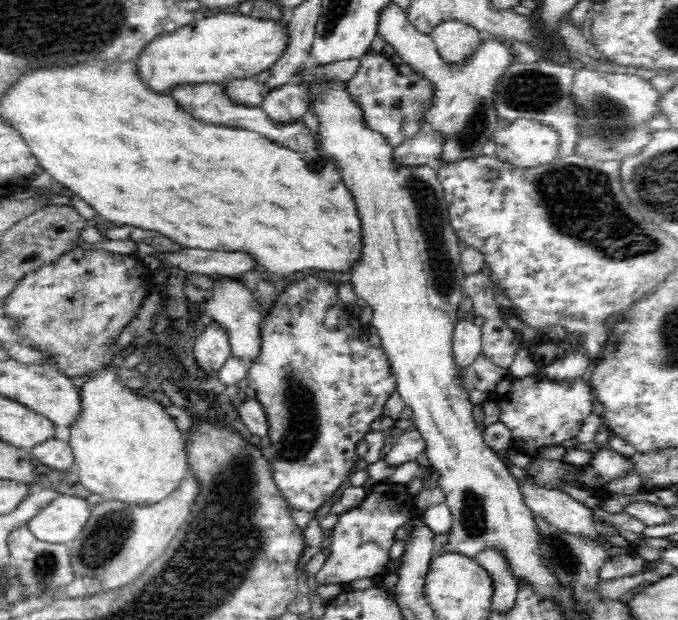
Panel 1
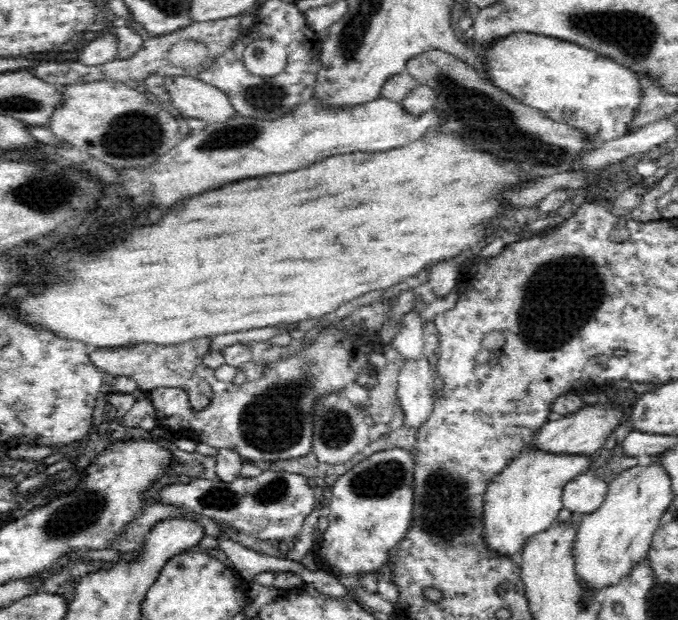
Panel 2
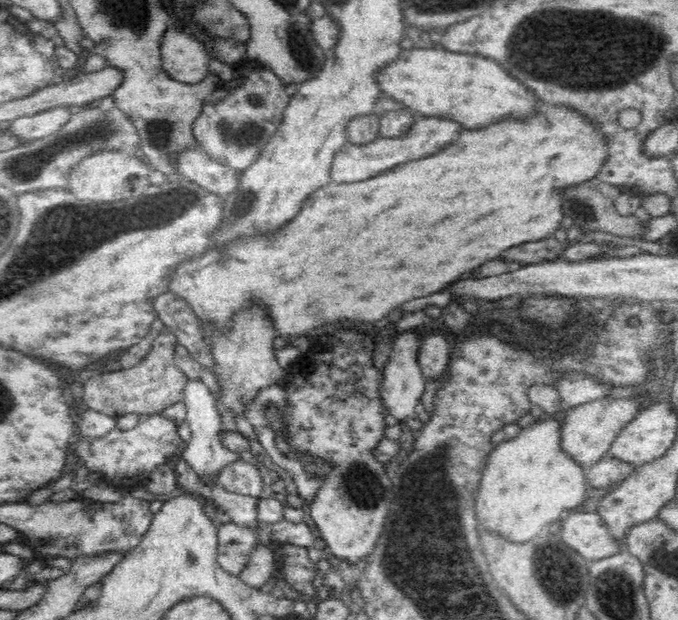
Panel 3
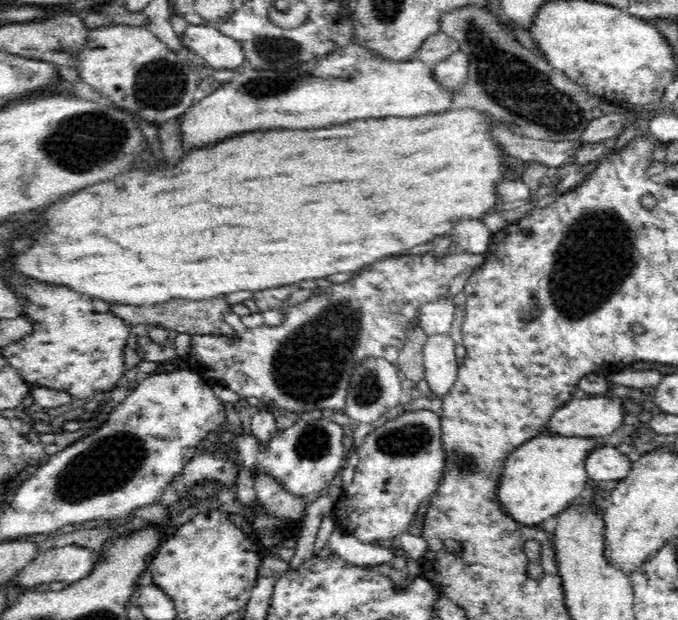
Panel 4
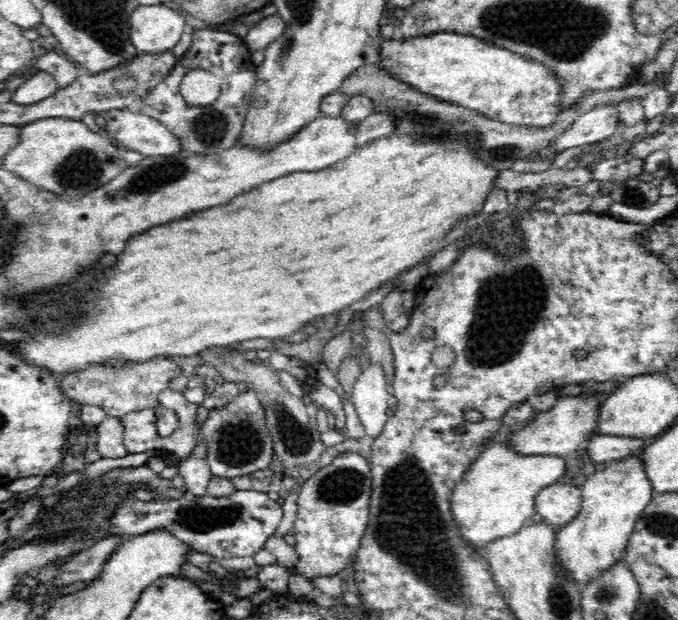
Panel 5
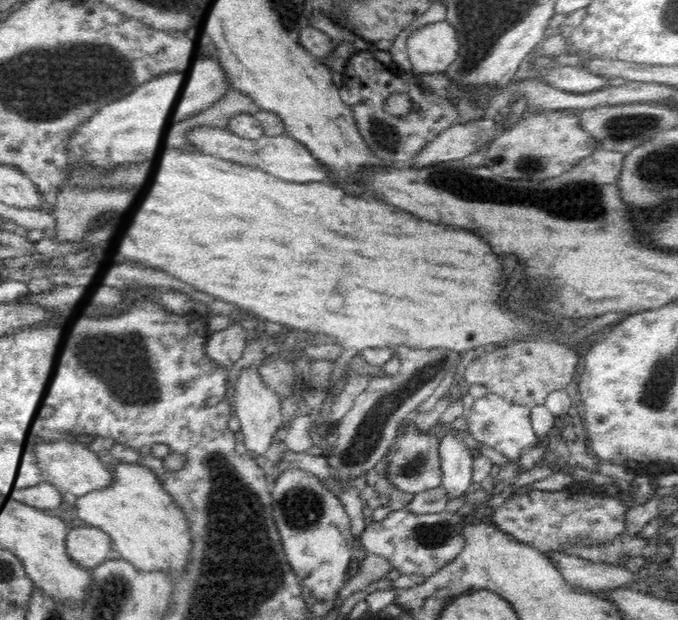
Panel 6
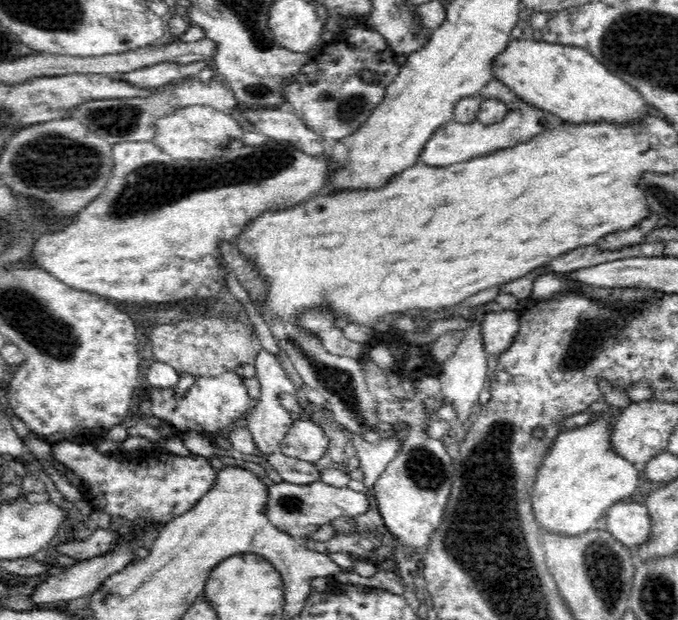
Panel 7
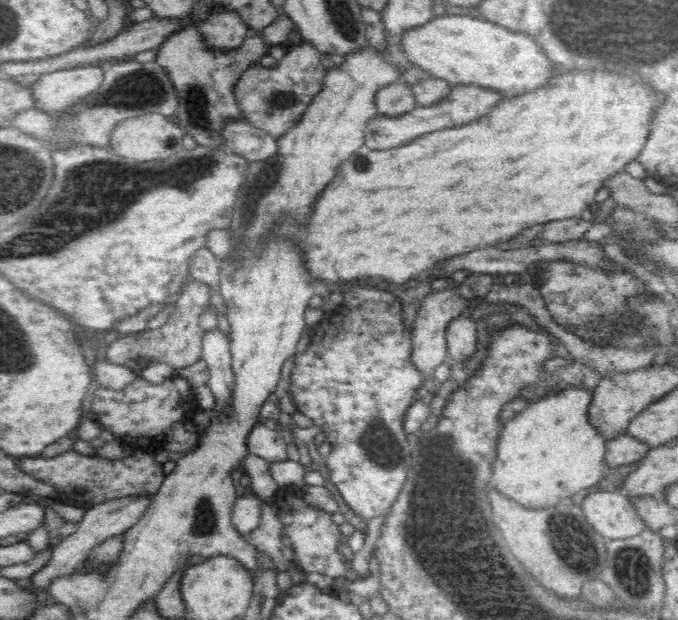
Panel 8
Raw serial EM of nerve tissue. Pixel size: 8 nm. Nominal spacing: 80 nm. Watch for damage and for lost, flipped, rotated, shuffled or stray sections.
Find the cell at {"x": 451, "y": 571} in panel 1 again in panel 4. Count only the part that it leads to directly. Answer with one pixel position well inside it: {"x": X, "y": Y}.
{"x": 207, "y": 570}

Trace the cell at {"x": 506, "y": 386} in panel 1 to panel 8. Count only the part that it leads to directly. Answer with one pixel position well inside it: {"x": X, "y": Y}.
{"x": 144, "y": 411}

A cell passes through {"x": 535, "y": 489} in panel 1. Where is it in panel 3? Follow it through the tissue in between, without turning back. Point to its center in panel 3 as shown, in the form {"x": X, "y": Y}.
{"x": 62, "y": 597}

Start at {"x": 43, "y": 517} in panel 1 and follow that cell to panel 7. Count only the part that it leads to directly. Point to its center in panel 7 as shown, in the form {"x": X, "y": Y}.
{"x": 630, "y": 522}

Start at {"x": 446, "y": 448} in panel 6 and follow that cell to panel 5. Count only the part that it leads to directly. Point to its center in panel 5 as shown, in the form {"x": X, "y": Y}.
{"x": 197, "y": 476}

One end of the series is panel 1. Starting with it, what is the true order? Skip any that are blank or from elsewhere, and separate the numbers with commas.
1, 8, 3, 7, 6, 5, 2, 4

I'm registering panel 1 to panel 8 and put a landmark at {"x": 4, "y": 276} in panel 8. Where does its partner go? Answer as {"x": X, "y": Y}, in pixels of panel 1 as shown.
{"x": 673, "y": 276}

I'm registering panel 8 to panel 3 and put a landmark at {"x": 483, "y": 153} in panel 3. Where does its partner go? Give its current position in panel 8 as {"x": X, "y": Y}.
{"x": 516, "y": 125}

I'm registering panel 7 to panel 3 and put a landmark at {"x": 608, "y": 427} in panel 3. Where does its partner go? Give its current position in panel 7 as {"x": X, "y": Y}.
{"x": 665, "y": 423}

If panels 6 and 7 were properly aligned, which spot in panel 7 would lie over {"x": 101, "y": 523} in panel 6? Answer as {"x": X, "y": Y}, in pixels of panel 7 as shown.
{"x": 610, "y": 494}

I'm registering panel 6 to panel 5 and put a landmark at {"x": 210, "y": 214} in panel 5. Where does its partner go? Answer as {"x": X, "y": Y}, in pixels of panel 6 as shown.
{"x": 401, "y": 213}

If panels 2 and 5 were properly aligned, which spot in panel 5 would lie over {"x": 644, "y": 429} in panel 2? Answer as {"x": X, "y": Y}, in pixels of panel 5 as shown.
{"x": 613, "y": 431}

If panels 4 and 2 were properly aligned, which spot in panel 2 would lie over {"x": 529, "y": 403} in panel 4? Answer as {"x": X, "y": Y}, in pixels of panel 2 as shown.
{"x": 507, "y": 431}

